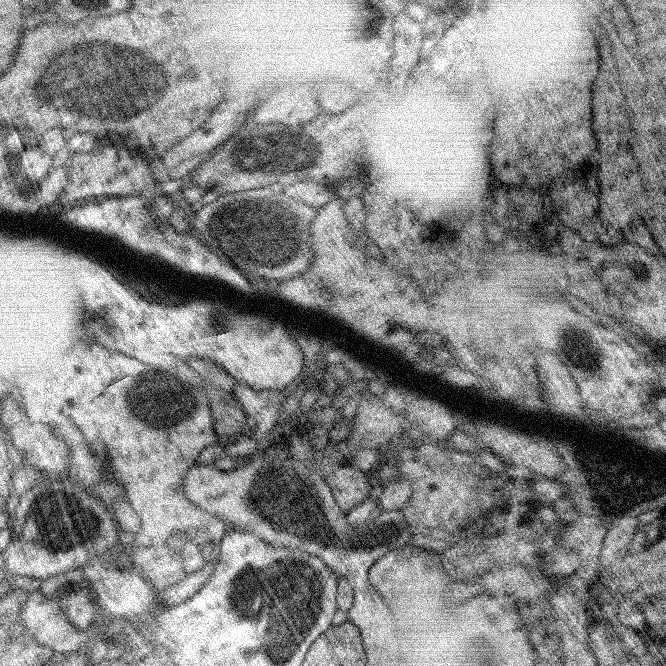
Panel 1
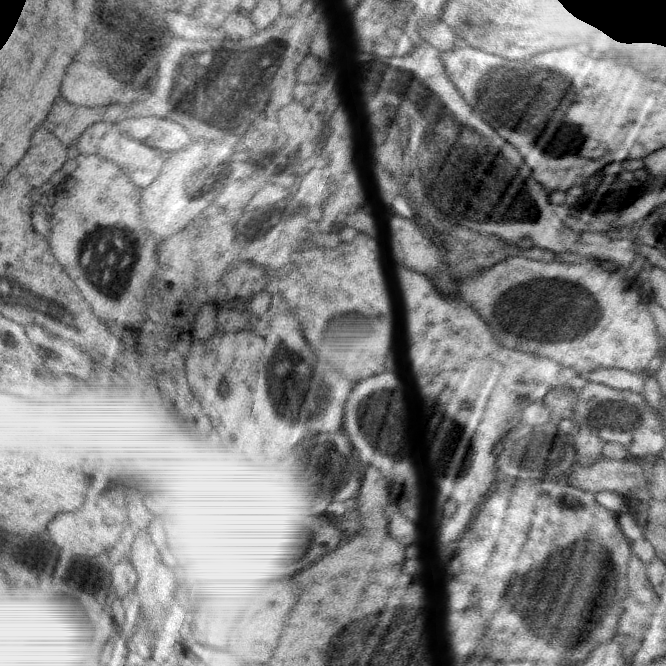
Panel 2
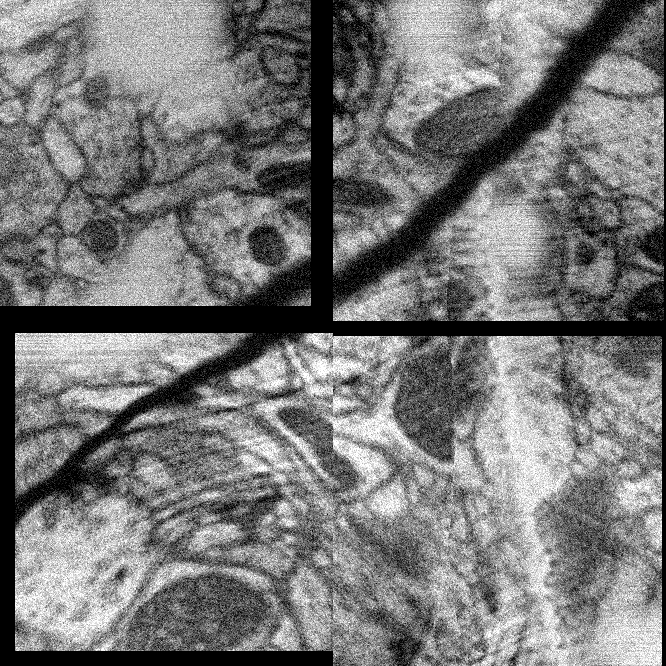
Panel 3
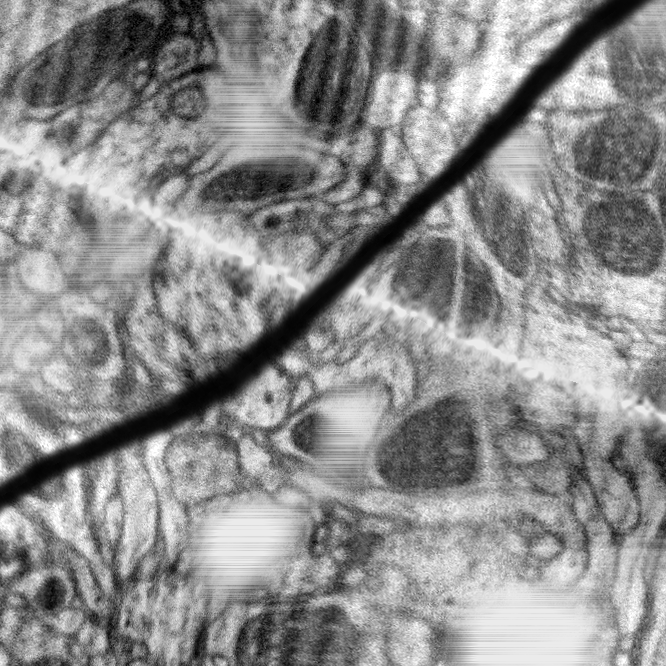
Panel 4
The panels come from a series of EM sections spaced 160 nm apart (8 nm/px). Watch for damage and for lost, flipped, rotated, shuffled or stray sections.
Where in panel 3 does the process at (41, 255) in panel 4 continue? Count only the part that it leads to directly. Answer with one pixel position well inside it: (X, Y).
(68, 163)

